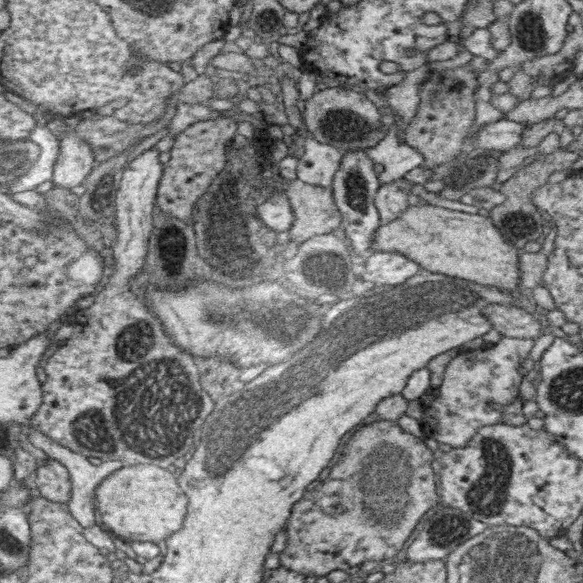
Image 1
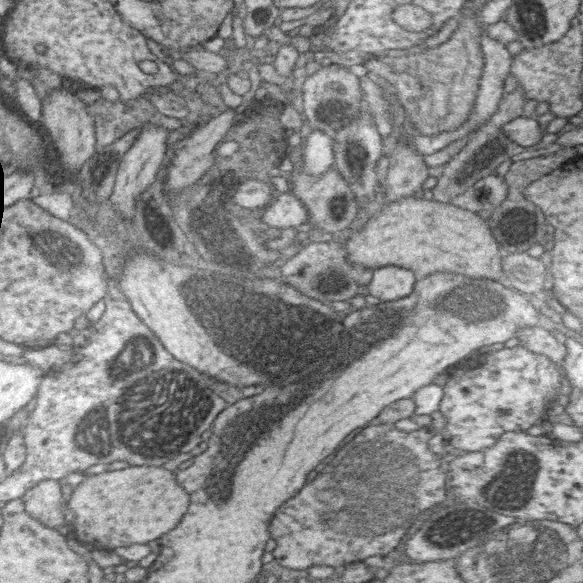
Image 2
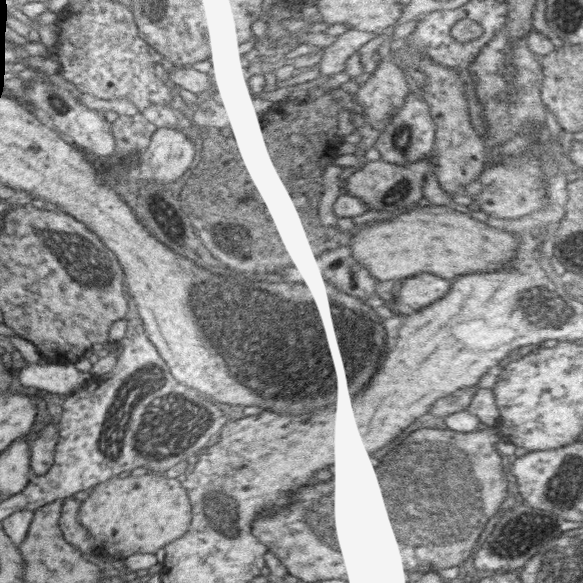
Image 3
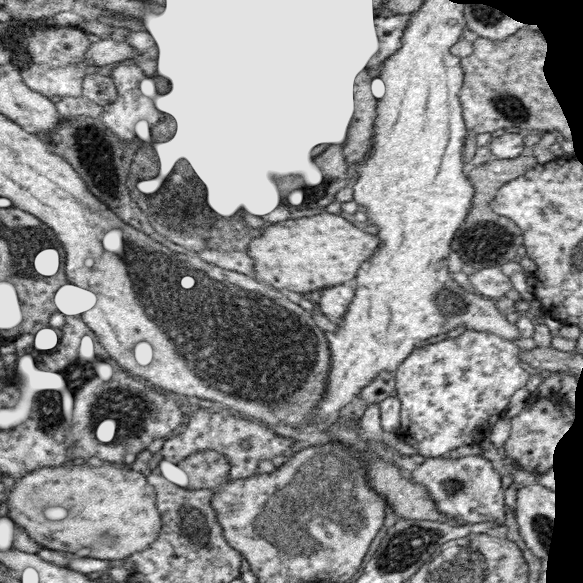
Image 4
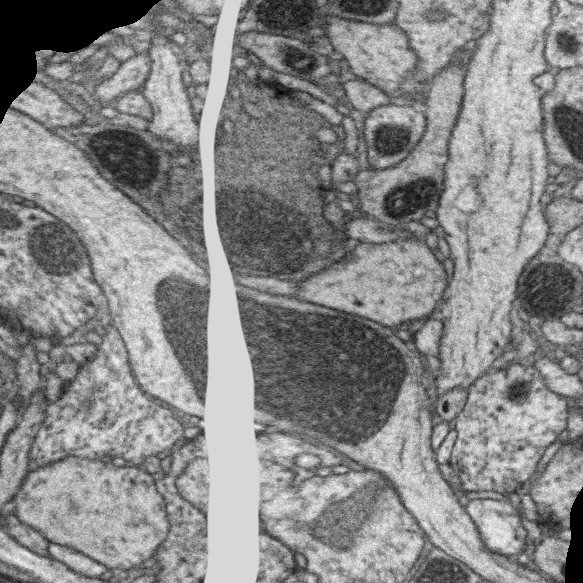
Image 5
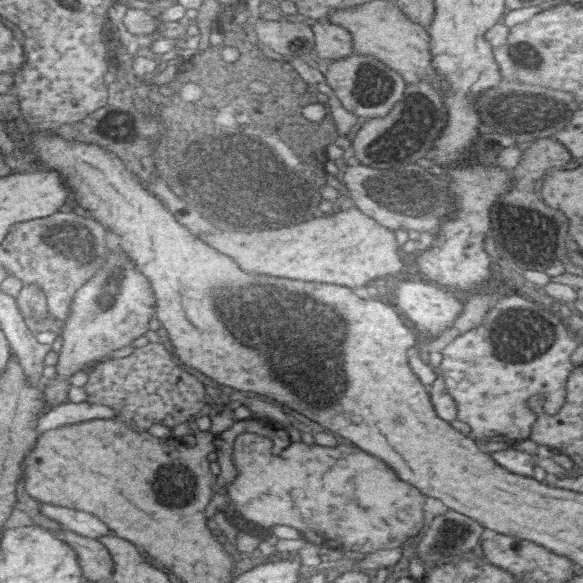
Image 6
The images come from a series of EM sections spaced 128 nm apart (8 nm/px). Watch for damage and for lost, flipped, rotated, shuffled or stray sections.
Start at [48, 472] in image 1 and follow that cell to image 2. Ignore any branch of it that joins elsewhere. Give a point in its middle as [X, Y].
[44, 501]

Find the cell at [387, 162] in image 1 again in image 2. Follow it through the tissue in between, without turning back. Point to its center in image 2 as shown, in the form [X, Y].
[499, 60]

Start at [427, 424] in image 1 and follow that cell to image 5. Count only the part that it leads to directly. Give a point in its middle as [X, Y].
[502, 426]

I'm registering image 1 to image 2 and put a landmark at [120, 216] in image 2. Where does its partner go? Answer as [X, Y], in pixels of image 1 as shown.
[128, 209]

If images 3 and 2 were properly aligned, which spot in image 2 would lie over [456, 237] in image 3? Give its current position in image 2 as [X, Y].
[413, 226]

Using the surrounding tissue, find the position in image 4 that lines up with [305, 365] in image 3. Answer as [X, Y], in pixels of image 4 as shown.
[243, 352]

